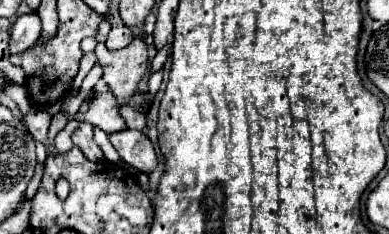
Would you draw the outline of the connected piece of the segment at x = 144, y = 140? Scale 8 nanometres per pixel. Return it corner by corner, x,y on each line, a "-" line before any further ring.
124,130
124,132
112,134
108,138
110,138
112,146
118,150
120,158
126,160
136,170
150,174
158,166
158,156
146,134
136,132
136,130

